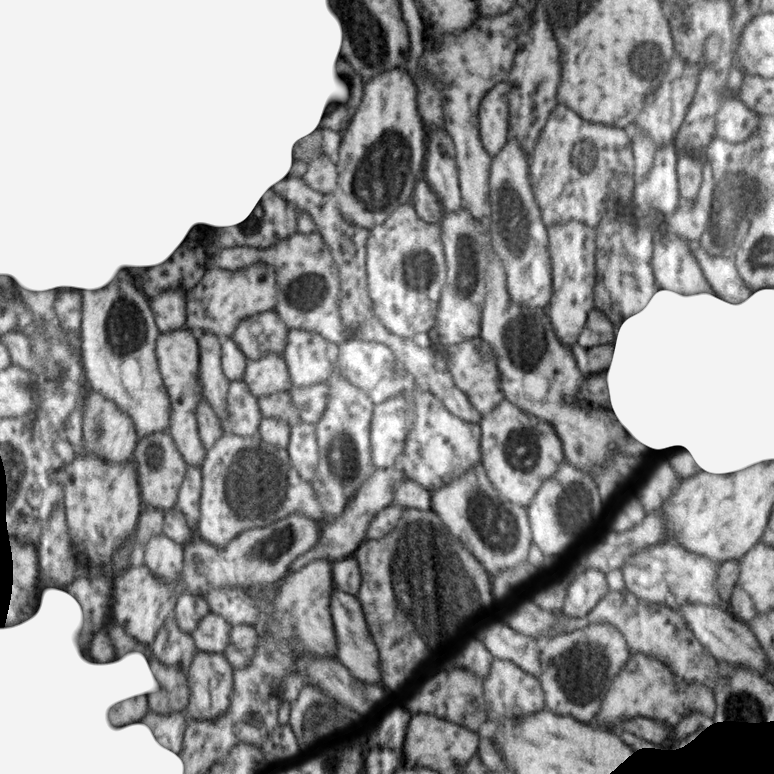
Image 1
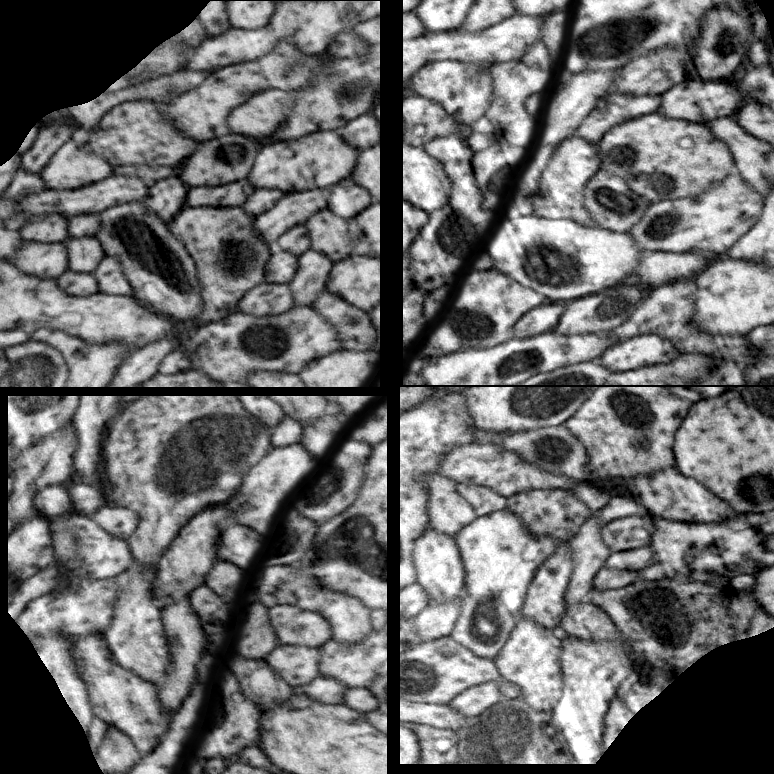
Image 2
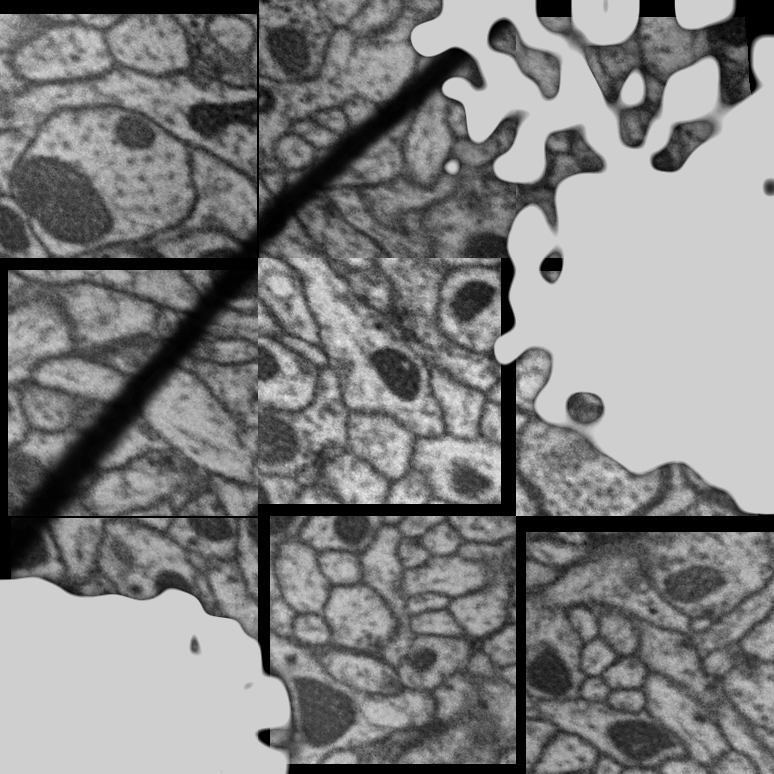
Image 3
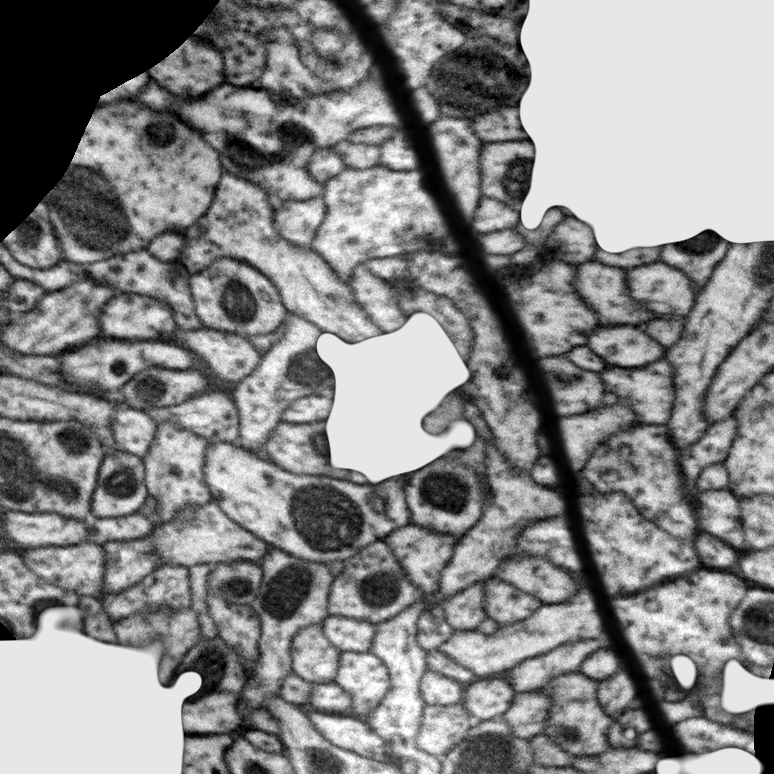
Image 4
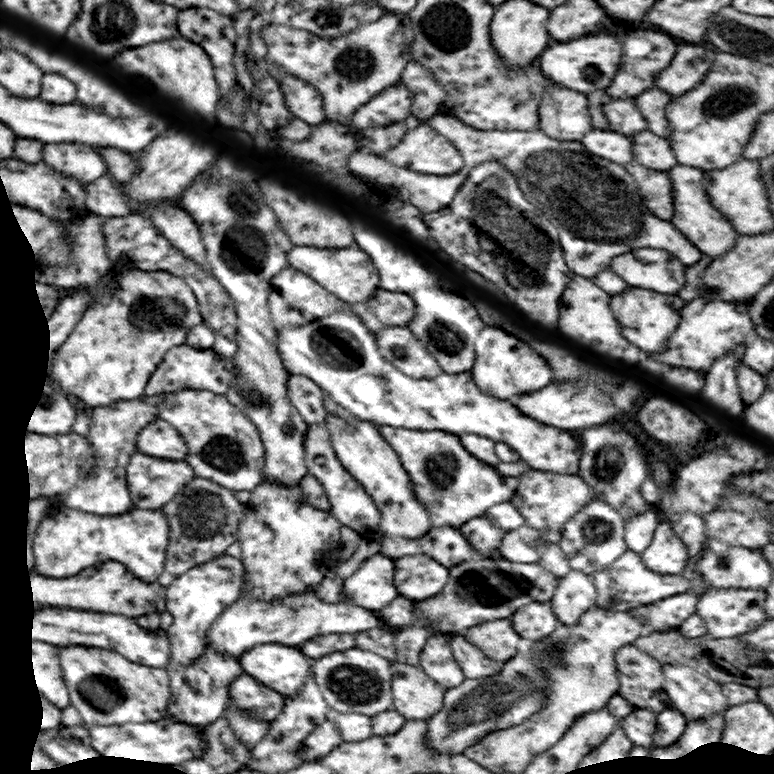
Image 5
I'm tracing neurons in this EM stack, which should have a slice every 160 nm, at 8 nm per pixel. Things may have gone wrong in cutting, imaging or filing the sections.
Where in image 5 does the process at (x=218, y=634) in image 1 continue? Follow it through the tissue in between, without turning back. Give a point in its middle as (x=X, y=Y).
(x=668, y=554)

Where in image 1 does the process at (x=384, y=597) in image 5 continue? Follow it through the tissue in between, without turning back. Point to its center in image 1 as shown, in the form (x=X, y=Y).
(x=221, y=299)

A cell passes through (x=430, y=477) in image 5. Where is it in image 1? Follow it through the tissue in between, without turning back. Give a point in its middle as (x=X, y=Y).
(x=257, y=337)

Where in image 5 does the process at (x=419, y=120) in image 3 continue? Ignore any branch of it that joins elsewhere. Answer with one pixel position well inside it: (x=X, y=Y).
(x=519, y=30)

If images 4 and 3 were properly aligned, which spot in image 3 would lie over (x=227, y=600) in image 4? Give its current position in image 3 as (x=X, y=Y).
(x=210, y=541)

